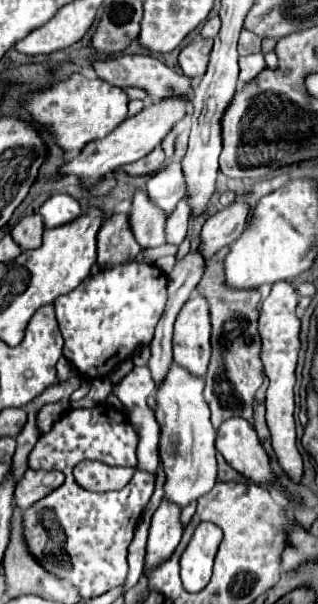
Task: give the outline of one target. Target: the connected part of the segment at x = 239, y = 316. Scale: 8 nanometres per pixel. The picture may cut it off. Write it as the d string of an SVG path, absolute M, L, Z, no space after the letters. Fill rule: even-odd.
M221 248L215 254L215 260L207 264L205 274L197 286L197 292L203 292L207 296L211 318L213 318L213 332L211 332L211 360L205 374L205 402L211 408L211 424L219 428L221 422L227 418L241 416L247 422L253 424L253 398L259 386L263 384L263 364L259 360L259 330L257 330L257 318L259 318L259 298L261 292L257 288L253 290L237 290L227 286L225 282L225 268L223 260L227 256L229 248Z

